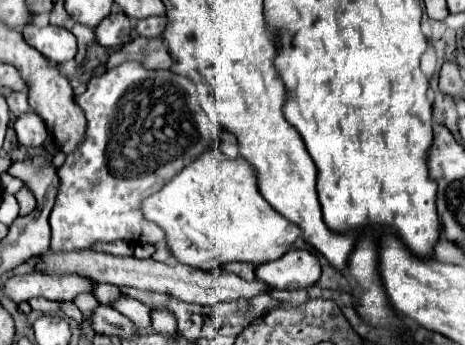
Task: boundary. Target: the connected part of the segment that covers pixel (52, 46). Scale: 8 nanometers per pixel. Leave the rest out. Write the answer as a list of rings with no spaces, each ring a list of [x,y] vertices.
[[[30,23],[22,29],[22,35],[24,41],[28,41],[34,49],[38,49],[54,65],[72,61],[76,55],[76,37],[62,27],[54,25],[36,27],[34,23]]]

